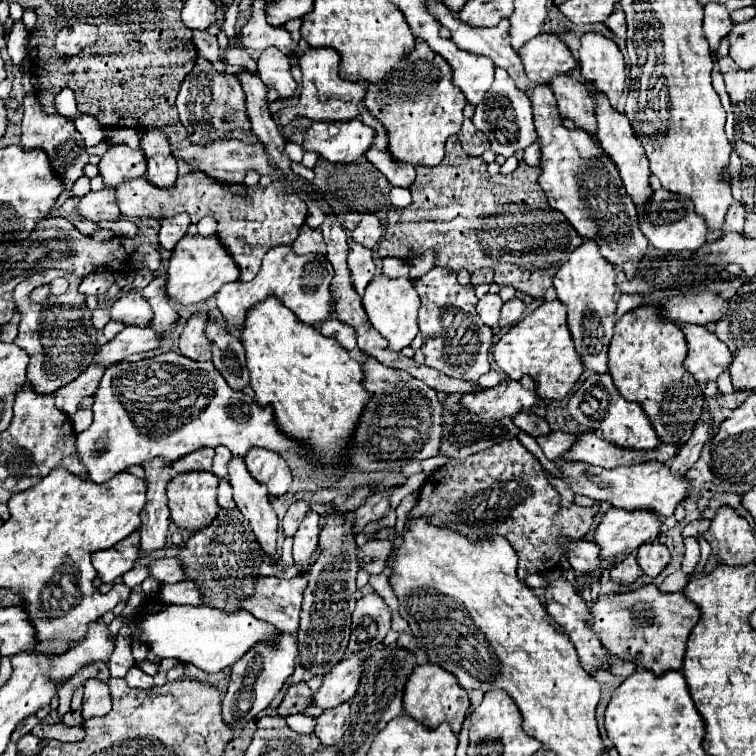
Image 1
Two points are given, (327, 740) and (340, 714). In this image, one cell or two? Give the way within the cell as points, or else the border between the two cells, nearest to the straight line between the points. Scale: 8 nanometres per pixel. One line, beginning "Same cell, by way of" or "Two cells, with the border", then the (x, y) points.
Same cell, by way of (336, 732)

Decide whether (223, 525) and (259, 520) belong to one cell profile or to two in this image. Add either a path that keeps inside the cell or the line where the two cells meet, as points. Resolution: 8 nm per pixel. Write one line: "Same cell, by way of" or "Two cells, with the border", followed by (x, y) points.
Two cells, with the border (237, 509), (242, 513), (242, 516), (249, 522), (251, 533), (254, 533), (255, 541), (258, 542), (259, 549), (265, 554), (266, 560)

